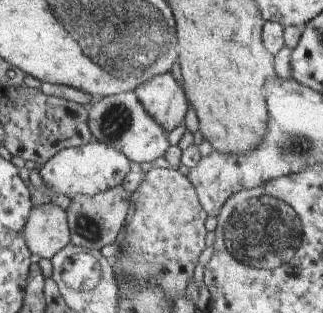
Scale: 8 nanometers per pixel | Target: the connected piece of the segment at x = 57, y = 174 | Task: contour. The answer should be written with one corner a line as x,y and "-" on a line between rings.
94,139
84,146
62,149
40,169
49,189
73,199
78,195
96,196
98,193
122,185
128,172
132,172
135,168
134,162
130,161
124,152

